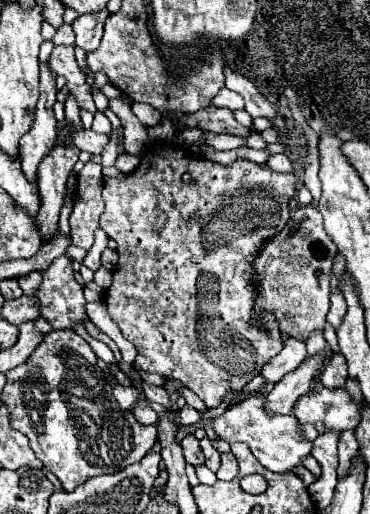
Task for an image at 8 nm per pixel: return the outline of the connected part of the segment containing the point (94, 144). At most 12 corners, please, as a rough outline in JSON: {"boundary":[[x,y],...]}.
{"boundary":[[58,127],[60,143],[72,143],[90,155],[102,153],[108,135]]}

